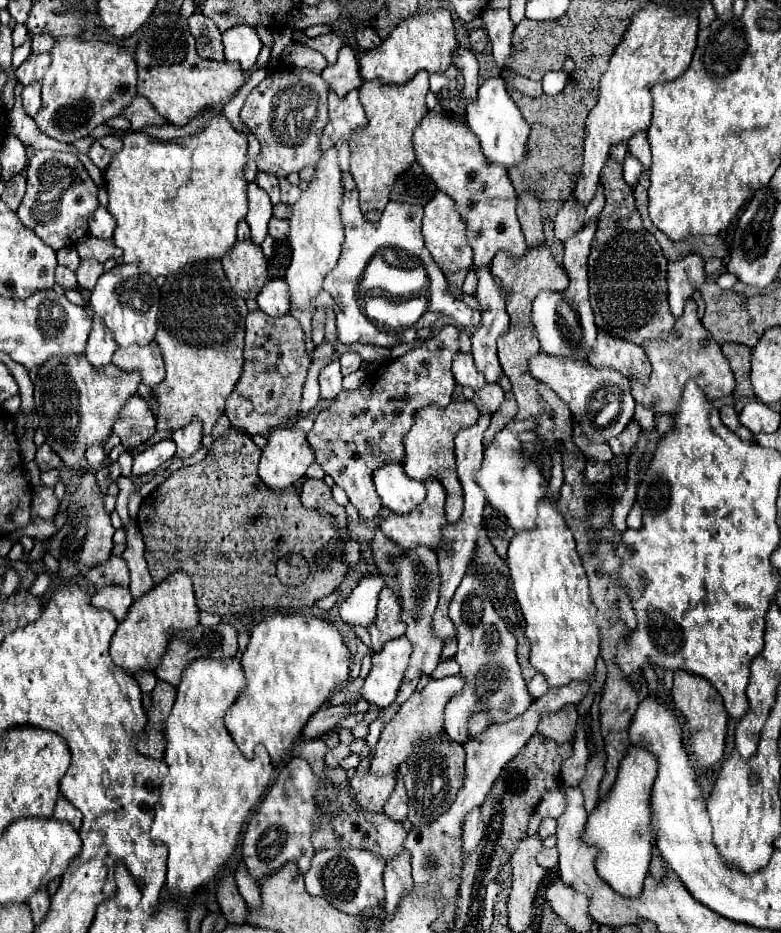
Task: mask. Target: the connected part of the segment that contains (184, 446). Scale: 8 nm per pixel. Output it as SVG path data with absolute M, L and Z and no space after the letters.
M192 420L188 426L176 430L172 440L174 440L176 446L178 446L176 456L180 456L180 458L192 456L192 454L200 448L200 440L202 440L202 426L200 426L200 422Z

